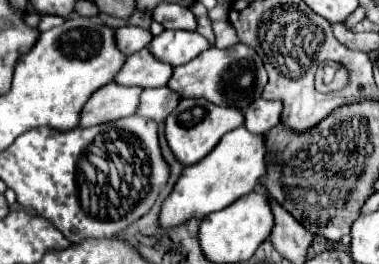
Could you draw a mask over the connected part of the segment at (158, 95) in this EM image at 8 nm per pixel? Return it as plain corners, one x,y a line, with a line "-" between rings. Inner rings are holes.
169,87
143,89
137,113
149,119
155,119
157,123
163,123
167,115
179,105
179,101
181,101
181,95
177,95

